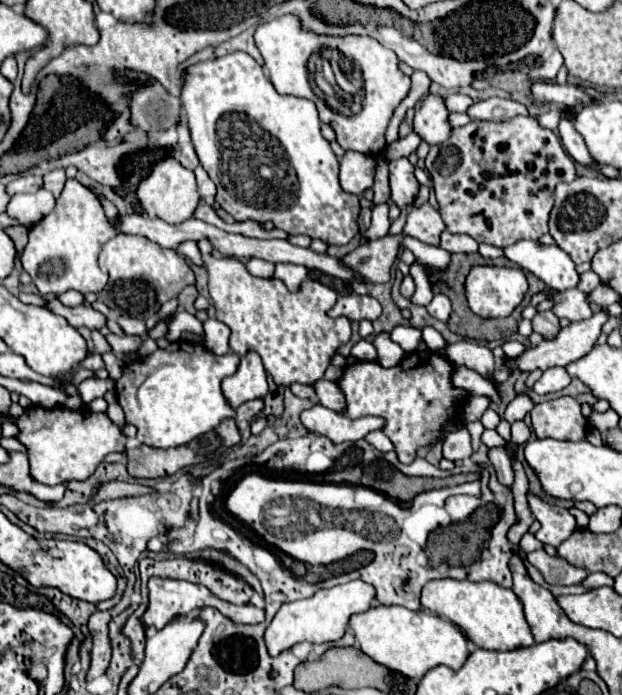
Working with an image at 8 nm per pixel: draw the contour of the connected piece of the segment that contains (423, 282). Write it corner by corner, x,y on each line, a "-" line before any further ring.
418,262
410,266
410,274
412,274
414,282
416,282
416,292
412,296
412,302
414,304
420,304
420,306
428,306
430,300
432,300
432,296
434,296
432,294
432,288
430,288
428,276
424,274
424,270
422,270
422,266

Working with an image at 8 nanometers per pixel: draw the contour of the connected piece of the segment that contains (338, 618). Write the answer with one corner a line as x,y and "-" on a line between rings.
352,580
348,584
340,584
340,586
334,586
328,590
318,590
310,598
282,604
282,608
274,616
274,620
268,626
266,636
264,636
270,656
278,656
282,650
288,650
294,644
304,642
304,640
314,642
314,644
340,640
346,632
350,616
370,610
374,604
374,598
376,598
376,590
372,584
366,584
362,580

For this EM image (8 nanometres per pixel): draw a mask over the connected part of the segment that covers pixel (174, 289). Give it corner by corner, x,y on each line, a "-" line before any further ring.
116,234
108,240
100,252
100,268
106,268
110,280
106,288
100,292
100,300
116,314
116,316
132,316
132,318
150,318
164,302
176,298
182,288
194,284
194,274
190,266
184,262
176,250
162,248
156,242
150,242
144,236

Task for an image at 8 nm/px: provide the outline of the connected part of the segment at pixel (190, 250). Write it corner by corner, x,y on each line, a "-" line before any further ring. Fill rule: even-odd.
184,242
184,244
180,244
180,248
178,248
178,252
180,254
184,254
192,264
196,264
196,266
202,266
202,260
200,260
200,252
198,252
198,246
196,244
192,244
192,242

